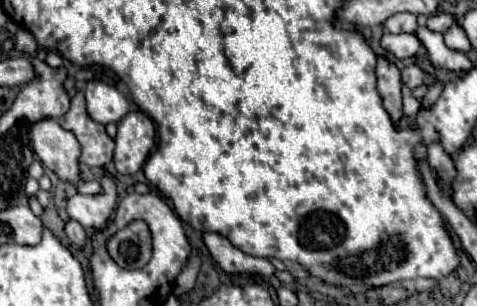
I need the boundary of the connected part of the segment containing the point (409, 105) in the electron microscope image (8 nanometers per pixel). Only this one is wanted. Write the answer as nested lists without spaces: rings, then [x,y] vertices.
[[[407,84],[401,86],[401,94],[403,94],[403,112],[409,116],[409,122],[413,126],[413,120],[415,120],[415,114],[417,114],[417,108],[421,106],[417,98],[413,98],[413,92]]]

